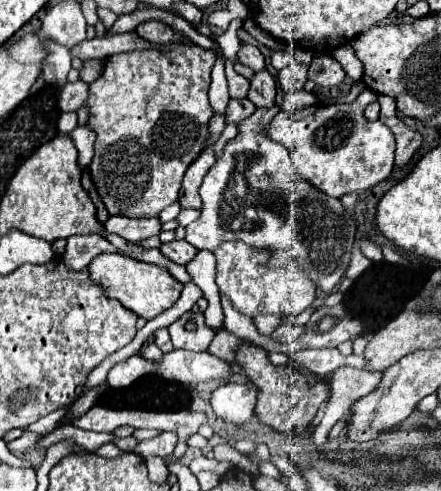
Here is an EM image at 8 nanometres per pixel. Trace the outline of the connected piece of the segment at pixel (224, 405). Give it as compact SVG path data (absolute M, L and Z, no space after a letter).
M229 383L225 387L219 387L213 393L211 407L215 415L221 417L225 423L243 425L255 413L255 399L257 399L257 393L249 385Z

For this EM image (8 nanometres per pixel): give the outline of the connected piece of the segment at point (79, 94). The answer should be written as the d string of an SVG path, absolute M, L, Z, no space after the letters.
M75 81L75 83L67 83L61 89L59 95L59 109L61 111L77 111L79 107L85 105L89 95L89 85L83 81Z

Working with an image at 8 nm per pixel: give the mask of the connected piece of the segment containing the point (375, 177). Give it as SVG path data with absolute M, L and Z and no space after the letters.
M365 89L357 97L357 101L347 103L347 105L313 105L313 109L305 107L295 113L281 109L273 117L273 121L265 127L265 133L269 135L269 139L273 139L289 149L293 173L297 177L305 179L315 189L323 191L325 195L343 197L347 193L365 191L391 175L393 155L395 155L395 137L389 131L389 127L383 125L381 121L367 121L363 115L363 109L373 101L373 95L375 95L373 91Z

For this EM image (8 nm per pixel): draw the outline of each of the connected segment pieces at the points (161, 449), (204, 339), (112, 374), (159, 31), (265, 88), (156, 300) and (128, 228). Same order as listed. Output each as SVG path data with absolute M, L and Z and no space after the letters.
M169 431L169 433L161 433L157 435L155 439L149 439L149 441L139 441L135 453L141 455L143 459L151 457L151 455L163 455L163 457L169 457L173 453L177 445L177 433Z
M183 313L175 323L169 327L169 335L175 349L189 349L189 351L207 351L213 331L205 325L203 313Z
M133 355L125 363L119 363L109 371L109 387L111 389L125 389L133 381L137 381L139 377L143 377L143 359Z
M156 20L141 23L137 26L136 33L141 38L151 43L157 43L161 45L173 42L192 44L192 41L175 31L169 25Z
M267 69L257 71L249 83L249 101L253 101L257 107L271 107L275 103L275 81Z
M115 253L97 255L89 265L89 277L95 283L99 283L111 299L117 299L123 307L133 311L137 317L143 317L145 321L169 309L179 299L183 289L183 285L177 279L173 279L167 269L151 265L151 263L141 263Z
M113 215L105 223L105 231L117 233L119 237L123 237L127 241L139 241L139 239L147 239L151 235L157 235L161 231L161 223L159 223L157 217L151 217L151 219L129 219L129 217Z

